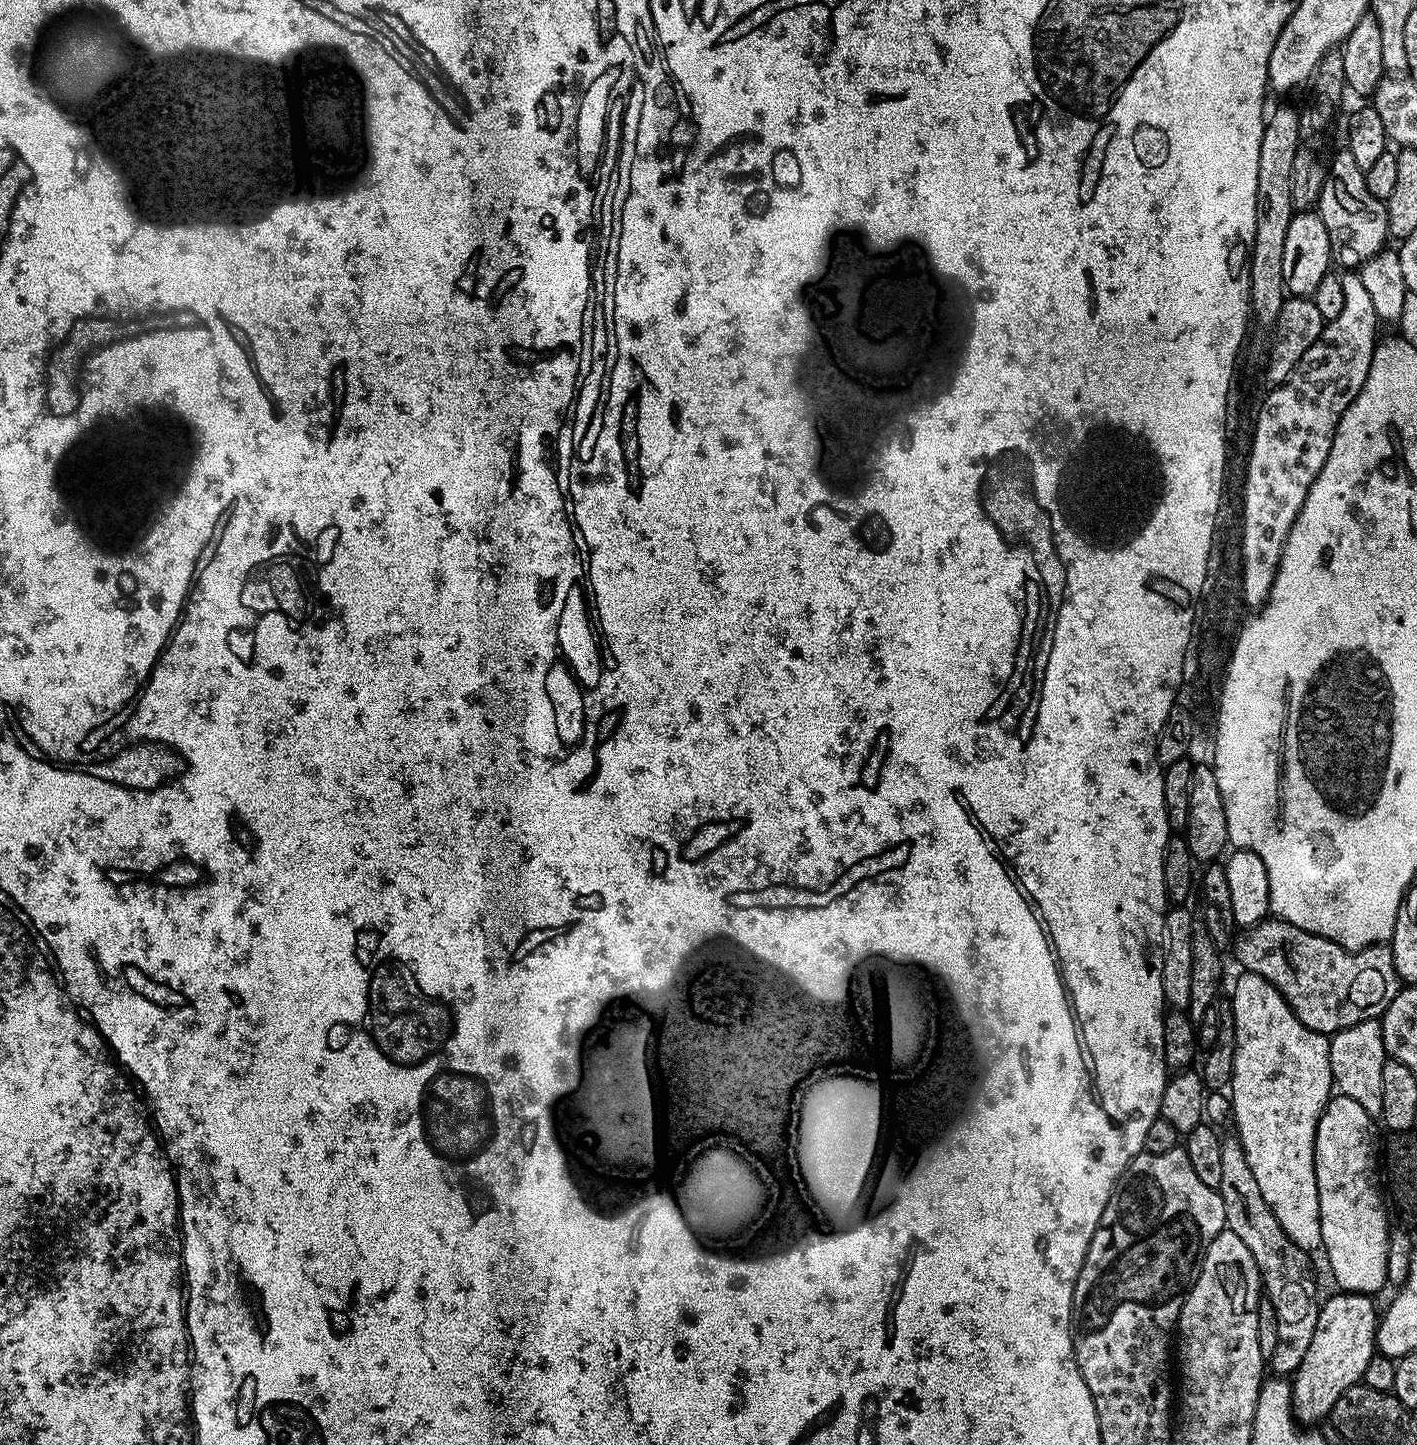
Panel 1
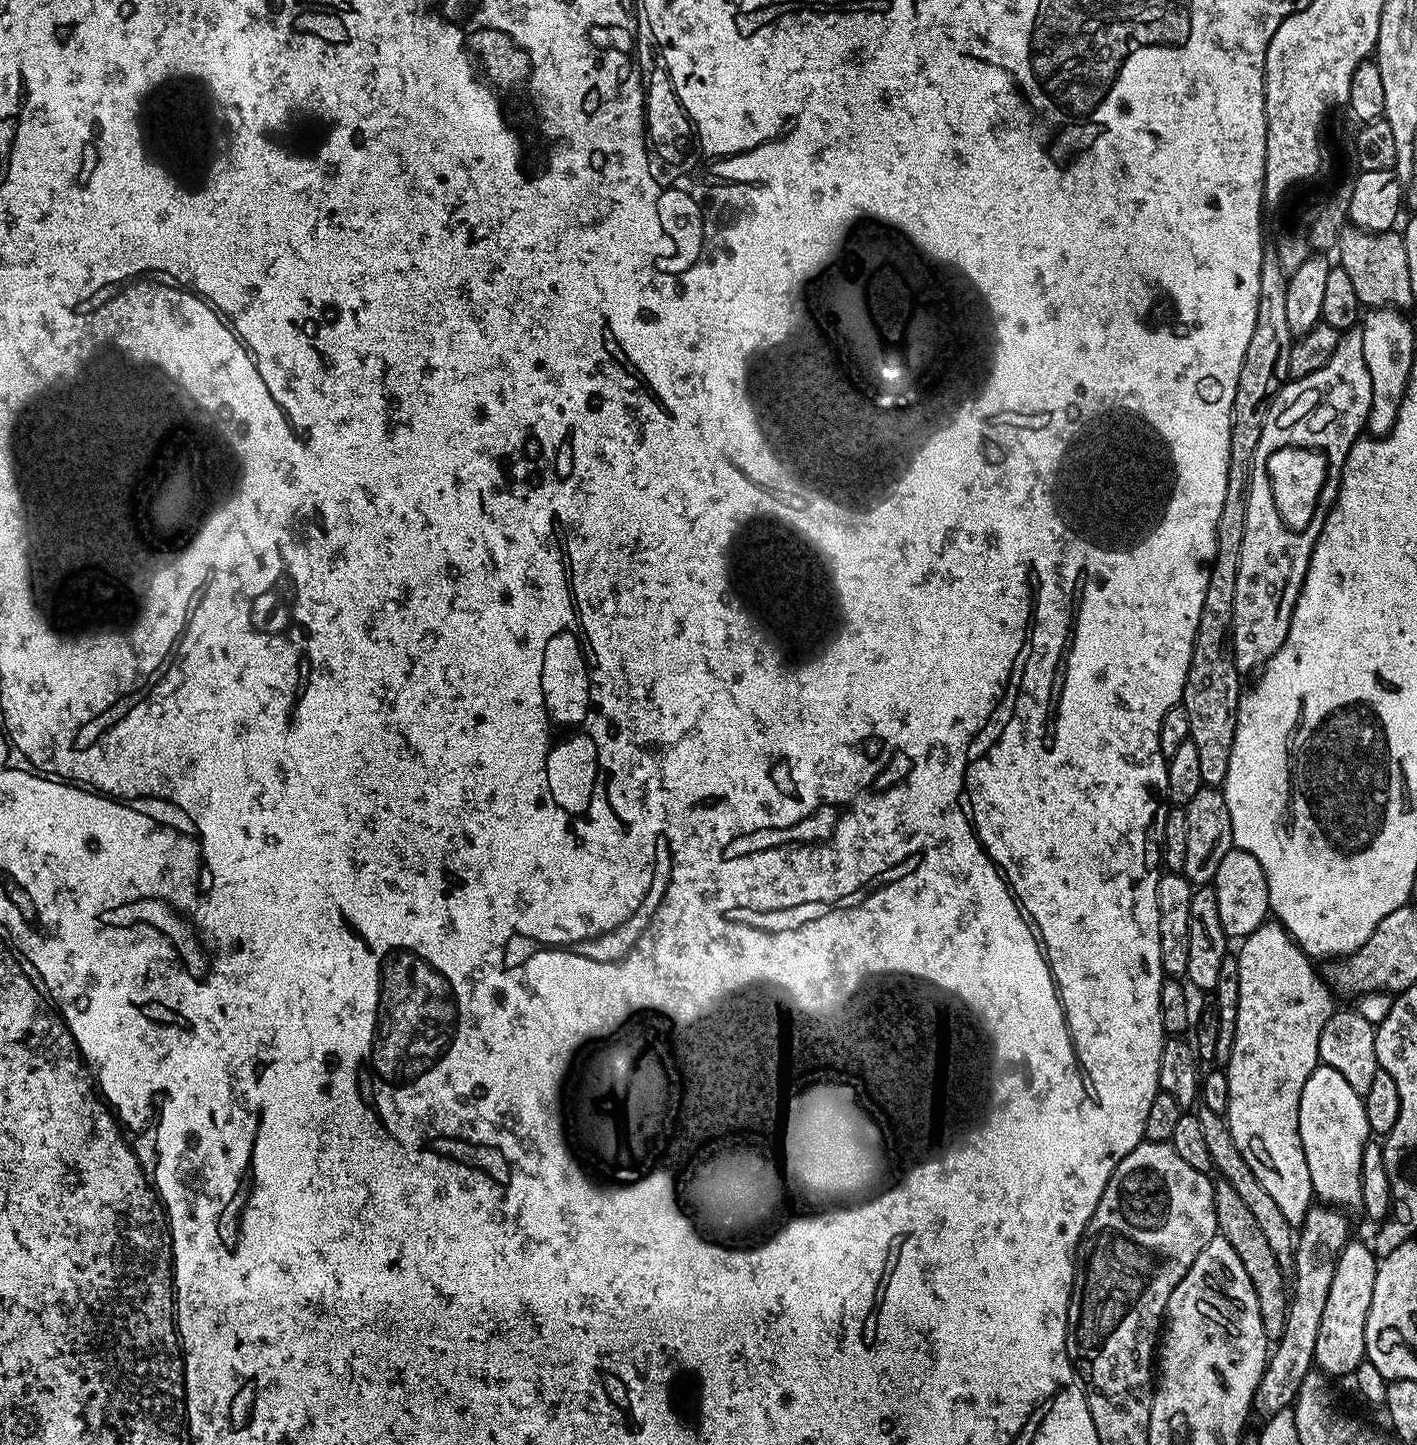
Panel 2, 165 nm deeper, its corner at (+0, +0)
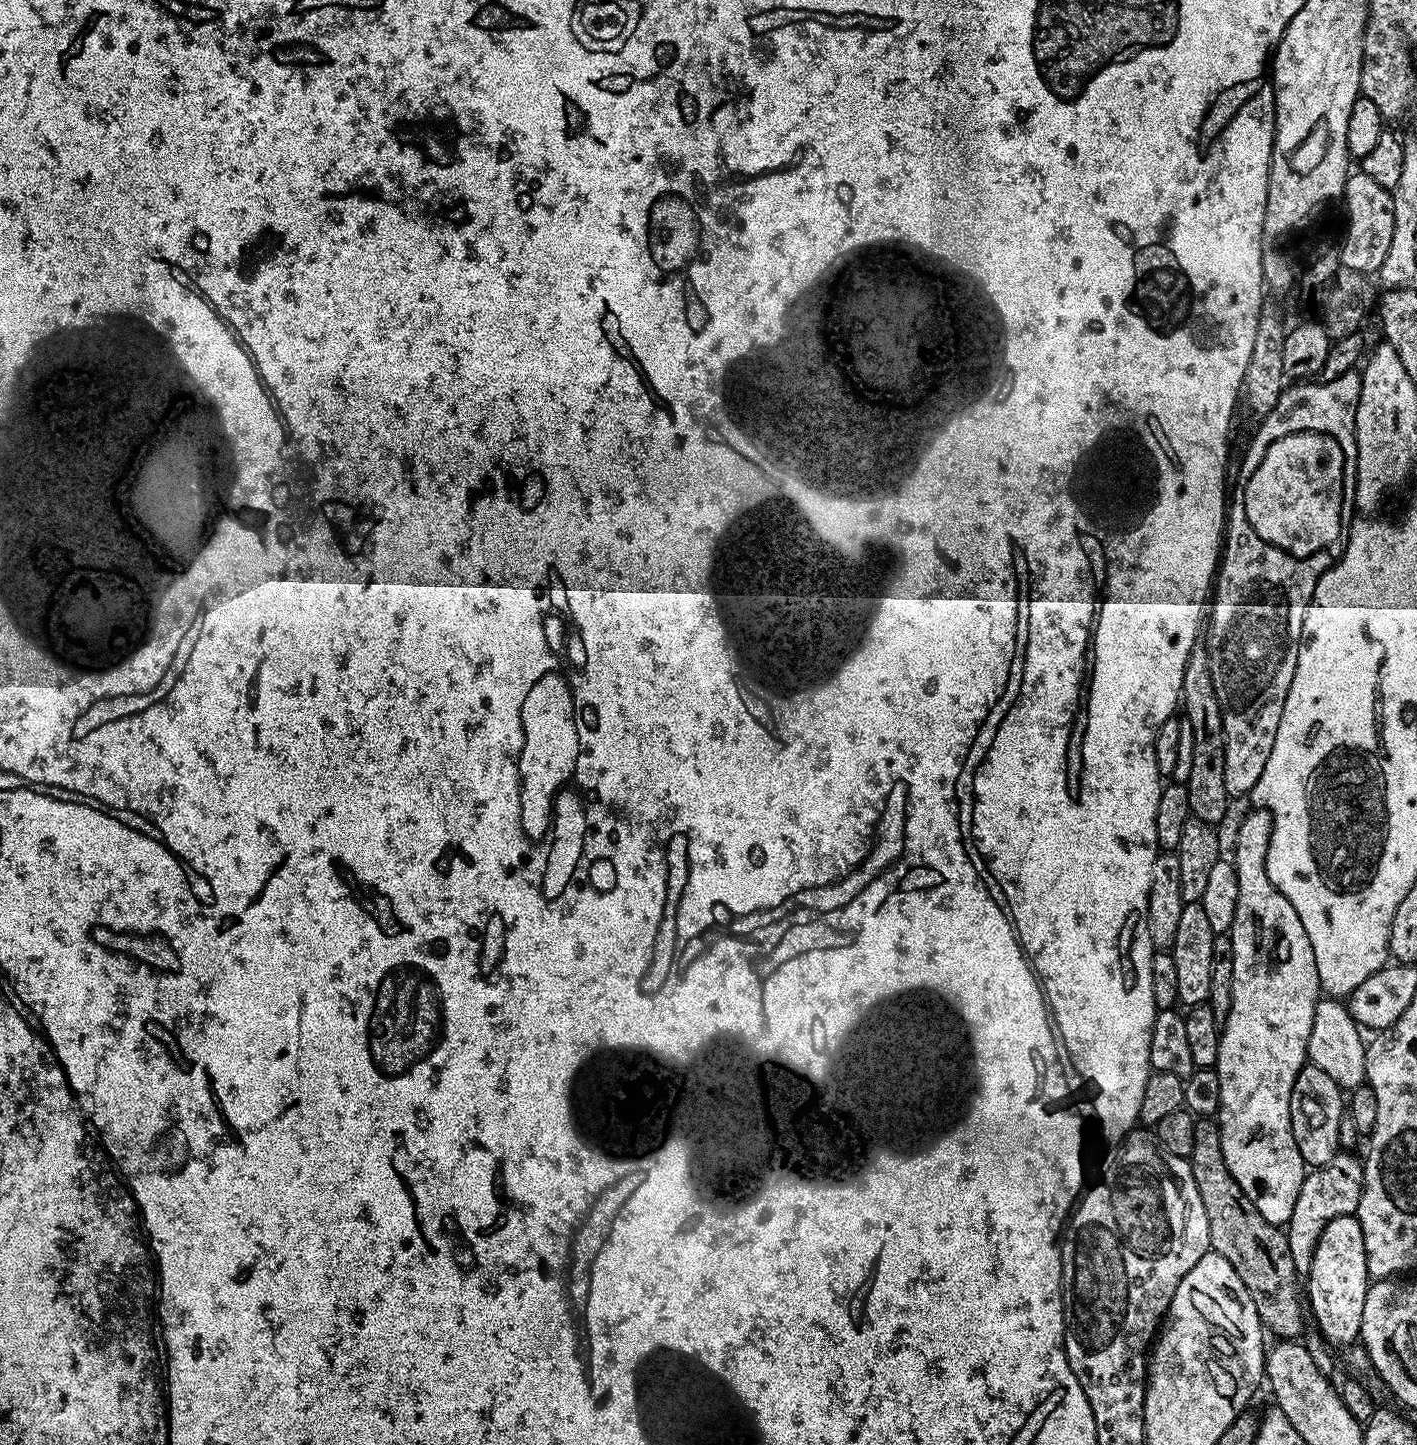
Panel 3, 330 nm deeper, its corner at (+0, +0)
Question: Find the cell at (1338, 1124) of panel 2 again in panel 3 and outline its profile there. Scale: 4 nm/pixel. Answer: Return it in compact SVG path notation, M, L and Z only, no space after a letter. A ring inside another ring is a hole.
M1311 1062L1305 1063L1294 1082L1294 1090L1290 1098L1290 1118L1294 1130L1294 1142L1298 1142L1298 1150L1302 1154L1305 1165L1325 1164L1341 1151L1338 1130L1345 1114L1346 1096L1336 1085L1334 1078L1318 1070L1318 1066L1314 1066Z

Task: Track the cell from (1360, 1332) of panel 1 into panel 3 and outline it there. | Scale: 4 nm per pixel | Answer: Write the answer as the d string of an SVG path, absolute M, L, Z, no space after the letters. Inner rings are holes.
M1356 1215L1334 1218L1314 1250L1314 1262L1306 1273L1306 1304L1311 1319L1329 1345L1347 1346L1360 1340L1362 1306L1370 1277L1366 1266L1366 1242L1362 1242L1362 1226Z

